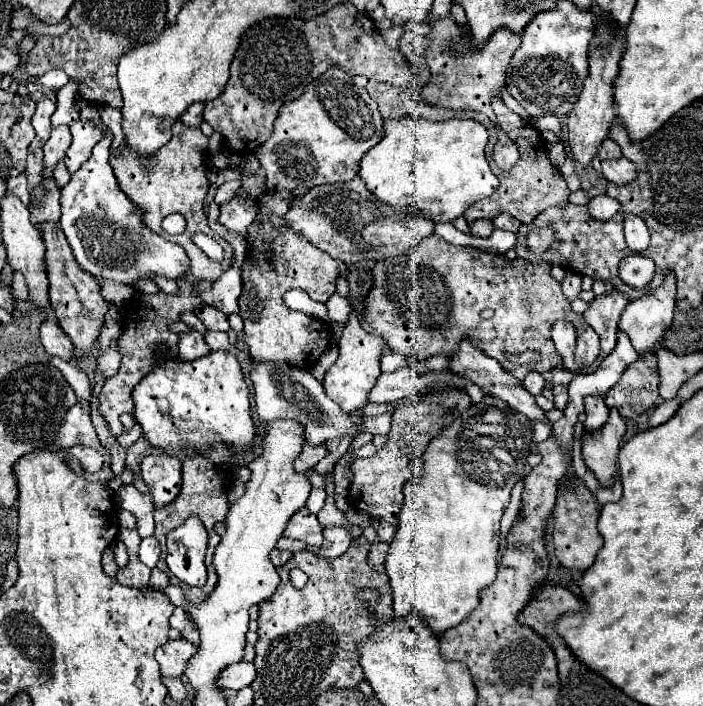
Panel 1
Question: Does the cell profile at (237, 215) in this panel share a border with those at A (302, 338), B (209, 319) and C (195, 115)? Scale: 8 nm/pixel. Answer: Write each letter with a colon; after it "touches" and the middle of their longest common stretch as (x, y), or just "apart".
A: touches (254, 219)
B: apart
C: apart

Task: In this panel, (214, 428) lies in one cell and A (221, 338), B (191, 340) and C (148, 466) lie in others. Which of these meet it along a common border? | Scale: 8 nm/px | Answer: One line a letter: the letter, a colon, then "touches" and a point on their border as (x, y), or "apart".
A: touches (220, 350)
B: touches (195, 358)
C: touches (166, 452)

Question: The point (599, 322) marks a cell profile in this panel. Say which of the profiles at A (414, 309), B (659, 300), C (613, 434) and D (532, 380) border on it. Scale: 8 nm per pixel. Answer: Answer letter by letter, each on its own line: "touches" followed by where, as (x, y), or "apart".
A: touches (594, 332)
B: touches (621, 314)
C: apart
D: apart

